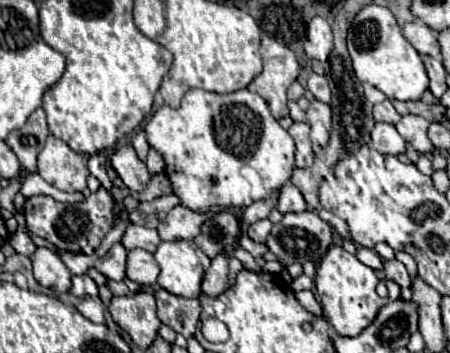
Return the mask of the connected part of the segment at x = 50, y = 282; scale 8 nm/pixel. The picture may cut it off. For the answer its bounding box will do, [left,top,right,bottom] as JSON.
[32,248,72,292]

